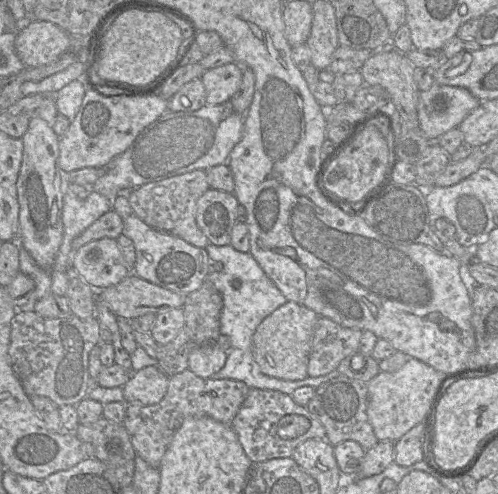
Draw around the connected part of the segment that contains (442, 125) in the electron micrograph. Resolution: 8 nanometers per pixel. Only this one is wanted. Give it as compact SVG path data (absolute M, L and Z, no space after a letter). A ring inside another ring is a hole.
M434 84L426 91L420 91L417 115L419 126L431 141L437 141L447 131L458 127L464 118L476 109L481 101L463 87Z

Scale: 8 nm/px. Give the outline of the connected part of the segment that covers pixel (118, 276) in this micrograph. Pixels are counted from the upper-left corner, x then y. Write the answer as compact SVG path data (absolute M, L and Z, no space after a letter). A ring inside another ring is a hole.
M116 239L91 241L73 252L72 267L94 290L102 290L123 281L132 273Z

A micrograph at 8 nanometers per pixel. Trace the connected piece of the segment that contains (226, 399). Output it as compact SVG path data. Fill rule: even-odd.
M190 369L169 379L164 398L154 405L125 403L124 426L139 457L154 468L159 468L176 431L189 417L207 416L232 426L233 420L250 392L250 387L235 379L201 378Z

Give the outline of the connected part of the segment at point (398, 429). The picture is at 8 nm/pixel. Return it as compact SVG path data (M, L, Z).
M409 358L395 372L380 371L367 383L367 414L379 441L396 442L410 429L421 423L442 373L432 366Z

